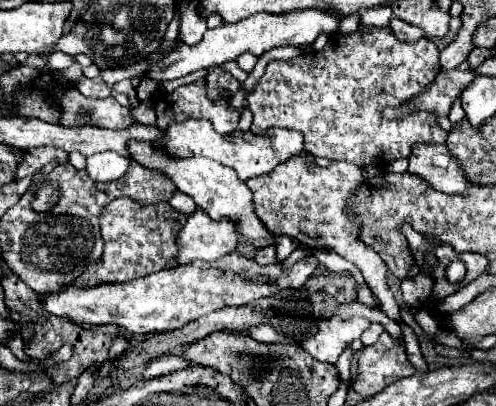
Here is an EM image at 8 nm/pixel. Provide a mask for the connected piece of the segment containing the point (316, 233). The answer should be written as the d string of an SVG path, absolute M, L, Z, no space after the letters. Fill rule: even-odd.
M294 156L286 164L280 164L278 168L268 172L266 176L250 178L246 182L254 194L254 204L260 220L272 232L296 238L300 244L310 248L330 248L338 252L344 260L354 262L372 292L378 296L382 310L392 320L400 320L400 308L388 286L388 268L384 260L360 240L360 216L346 212L348 200L364 182L362 170L358 166L350 162L336 162L328 168L306 166L302 156Z

